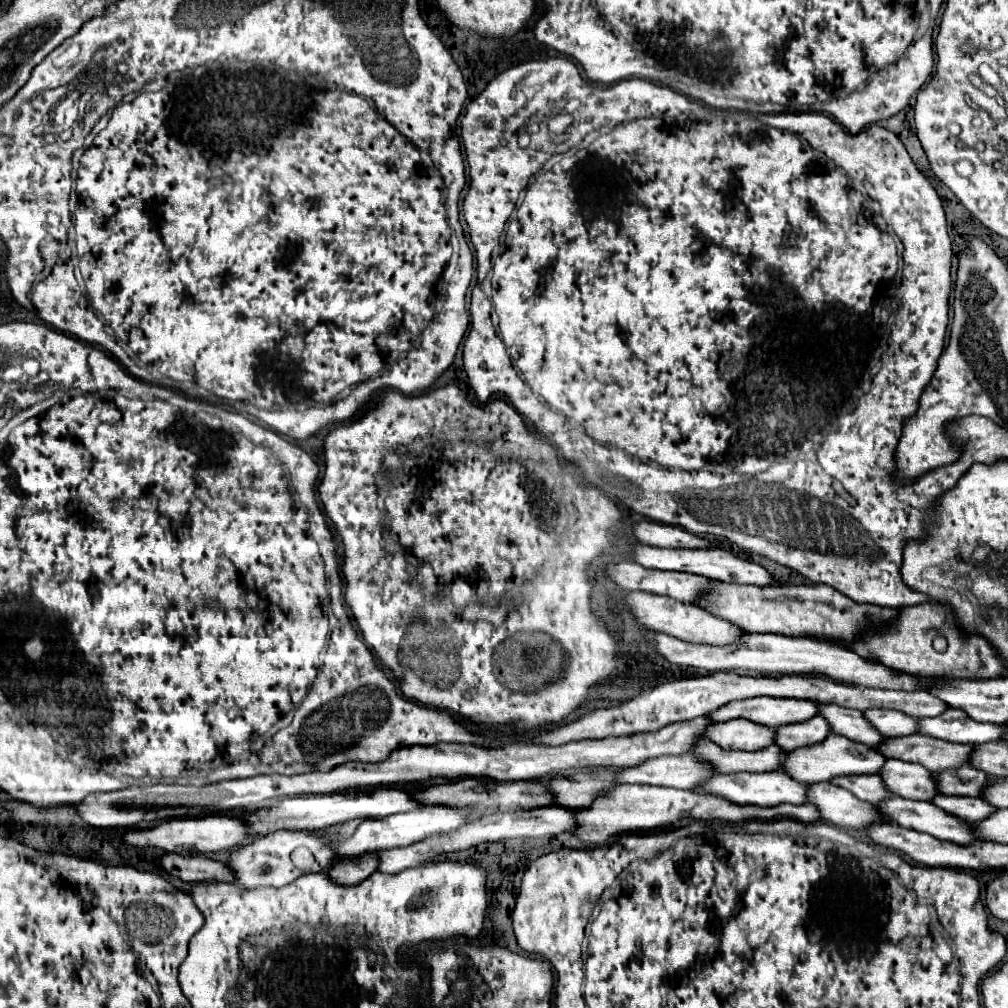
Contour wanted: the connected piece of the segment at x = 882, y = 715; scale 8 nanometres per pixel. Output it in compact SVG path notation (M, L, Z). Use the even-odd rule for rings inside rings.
M874 708L864 712L864 718L880 732L884 738L906 736L916 732L916 720L908 720L904 712L884 712L884 708Z

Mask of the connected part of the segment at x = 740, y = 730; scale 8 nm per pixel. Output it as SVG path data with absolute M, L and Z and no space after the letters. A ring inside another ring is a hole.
M730 720L722 724L710 724L704 738L712 740L720 748L728 750L762 750L772 744L772 728L760 728L750 720Z

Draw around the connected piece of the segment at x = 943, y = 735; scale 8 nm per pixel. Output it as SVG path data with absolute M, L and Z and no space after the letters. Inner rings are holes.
M948 708L936 718L918 720L918 734L956 744L982 744L988 740L998 740L1000 732L1004 732L1004 726L980 724L976 720L968 720L964 712L954 708Z

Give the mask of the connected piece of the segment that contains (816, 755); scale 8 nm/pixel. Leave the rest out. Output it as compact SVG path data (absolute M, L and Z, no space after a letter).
M828 734L818 744L802 746L792 752L786 752L786 758L780 764L780 770L786 772L796 782L814 784L814 782L832 780L836 776L848 776L848 774L876 774L880 770L880 764L884 764L884 756L880 756L878 752L872 752L872 748L852 742L844 736Z

